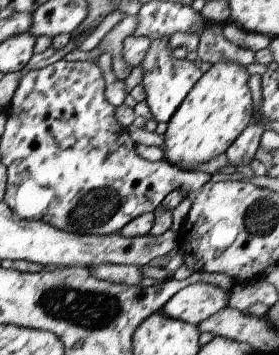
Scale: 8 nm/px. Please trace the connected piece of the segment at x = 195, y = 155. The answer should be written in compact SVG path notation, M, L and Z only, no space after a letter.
M221 60L202 74L168 123L163 145L165 160L189 170L225 153L254 118L249 78L247 68L231 60Z

